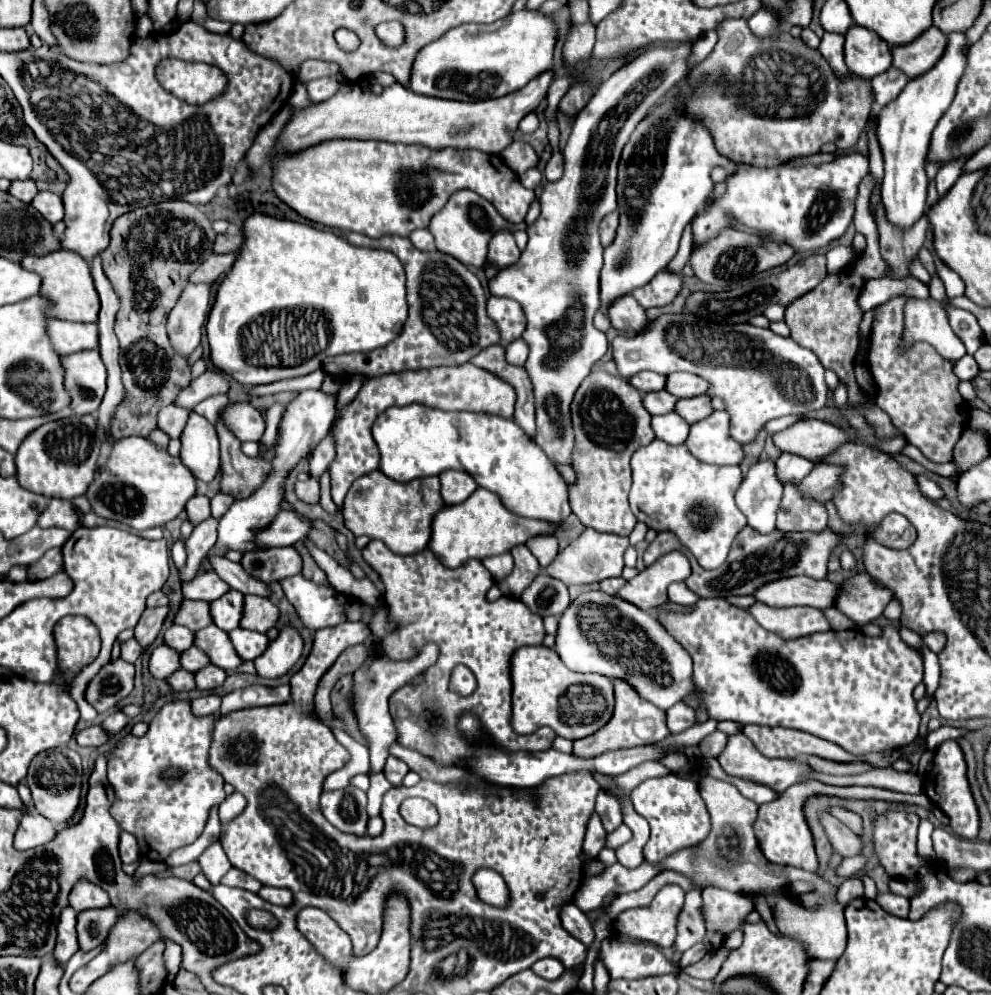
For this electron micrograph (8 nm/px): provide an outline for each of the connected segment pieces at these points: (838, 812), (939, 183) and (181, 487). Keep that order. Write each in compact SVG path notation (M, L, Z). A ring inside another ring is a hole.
M832 807L830 813L832 813L834 817L838 817L838 819L840 819L848 829L852 829L856 835L860 835L860 833L864 831L860 815L856 815L856 813L852 813L852 811L846 811L846 809L840 809L840 807Z
M960 157L960 159L956 159L956 161L948 163L948 165L944 165L944 167L938 171L938 175L936 175L936 189L938 189L940 195L944 195L944 193L956 183L956 179L958 179L960 173L962 173L964 161L966 161L966 157Z
M124 437L112 445L106 465L96 471L86 499L98 517L126 523L142 531L172 521L194 493L196 479L180 459L156 449L144 437Z

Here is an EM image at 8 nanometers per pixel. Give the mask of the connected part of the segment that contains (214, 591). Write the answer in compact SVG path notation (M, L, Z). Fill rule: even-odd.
M200 571L194 579L182 583L184 599L200 599L200 601L214 601L222 597L230 587L214 573L214 571Z

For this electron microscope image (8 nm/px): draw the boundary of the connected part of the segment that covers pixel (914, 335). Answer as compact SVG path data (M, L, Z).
M910 299L906 303L904 345L914 341L930 343L942 357L952 362L966 355L962 342L952 333L942 303L934 299Z

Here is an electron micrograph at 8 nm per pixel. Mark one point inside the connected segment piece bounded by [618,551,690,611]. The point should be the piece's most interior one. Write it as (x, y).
(647, 590)

